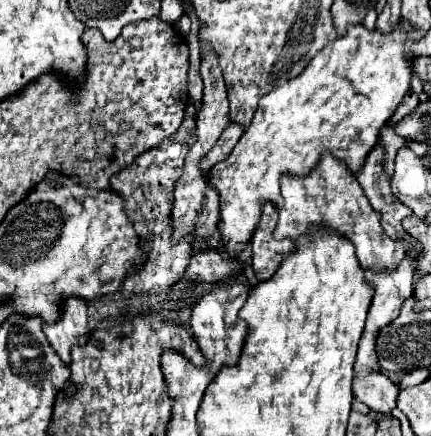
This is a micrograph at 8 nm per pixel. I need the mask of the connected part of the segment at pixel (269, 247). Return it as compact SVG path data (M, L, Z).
M270 201L262 203L262 217L252 235L252 267L258 281L270 279L276 273L278 265L282 263L284 255L292 251L292 243L280 243L272 237L276 217L278 217L276 207Z

